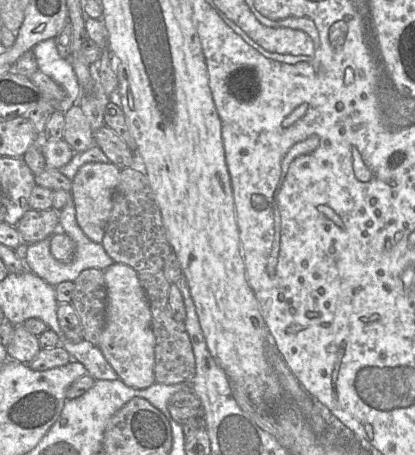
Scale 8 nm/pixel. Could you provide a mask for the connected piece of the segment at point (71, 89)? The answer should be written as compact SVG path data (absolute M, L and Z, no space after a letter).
M47 39L33 47L38 70L52 78L63 87L66 99L59 103L59 109L65 110L81 97L81 88L71 62L62 58L57 50L55 39Z

